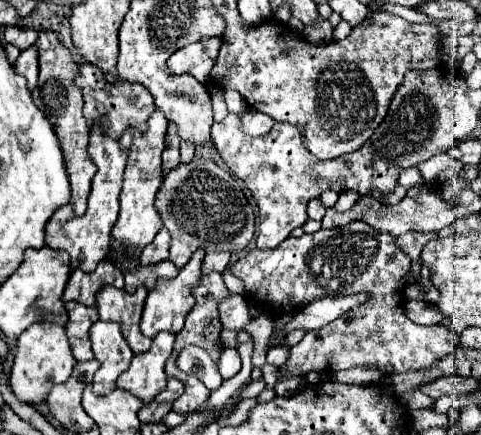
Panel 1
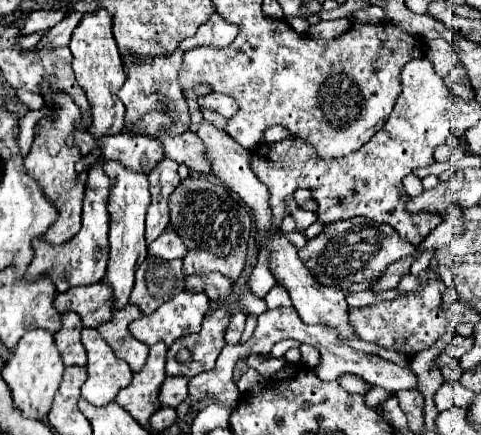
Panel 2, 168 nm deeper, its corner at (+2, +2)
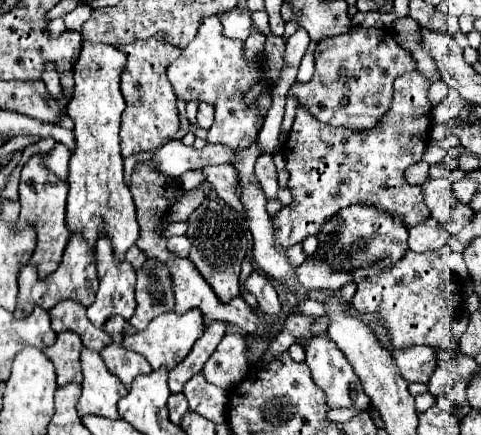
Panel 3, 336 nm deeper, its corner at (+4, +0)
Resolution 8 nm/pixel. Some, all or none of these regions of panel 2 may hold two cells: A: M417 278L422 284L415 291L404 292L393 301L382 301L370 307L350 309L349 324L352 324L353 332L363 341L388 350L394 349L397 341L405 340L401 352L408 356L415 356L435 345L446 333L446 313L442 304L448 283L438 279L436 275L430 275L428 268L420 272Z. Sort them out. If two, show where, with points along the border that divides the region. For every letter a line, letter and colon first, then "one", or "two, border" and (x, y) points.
A: one

